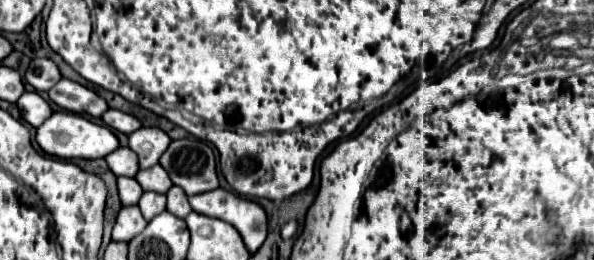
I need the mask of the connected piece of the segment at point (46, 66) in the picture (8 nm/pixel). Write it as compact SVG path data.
M33 58L27 72L25 72L25 80L37 90L49 90L59 82L61 74L59 68L55 66L53 60L49 58Z

